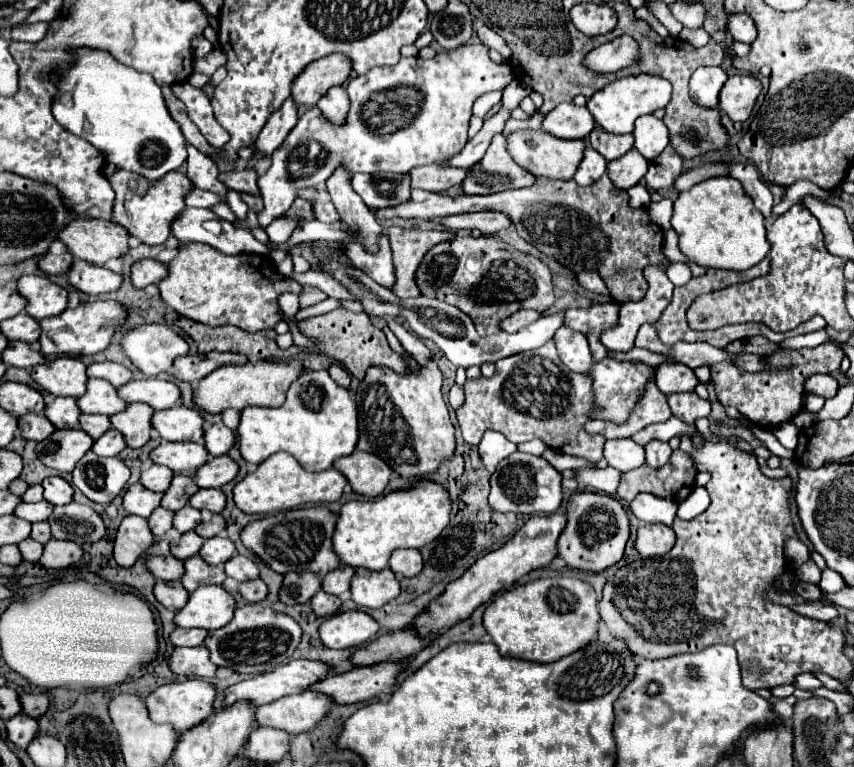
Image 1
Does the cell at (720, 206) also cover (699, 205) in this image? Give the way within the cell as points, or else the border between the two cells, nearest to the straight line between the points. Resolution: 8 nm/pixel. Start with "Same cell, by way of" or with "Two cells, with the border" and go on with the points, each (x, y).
Same cell, by way of (710, 207)

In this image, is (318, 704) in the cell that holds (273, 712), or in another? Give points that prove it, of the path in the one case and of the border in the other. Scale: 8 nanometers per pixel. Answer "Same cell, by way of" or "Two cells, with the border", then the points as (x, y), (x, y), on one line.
Same cell, by way of (296, 700)

